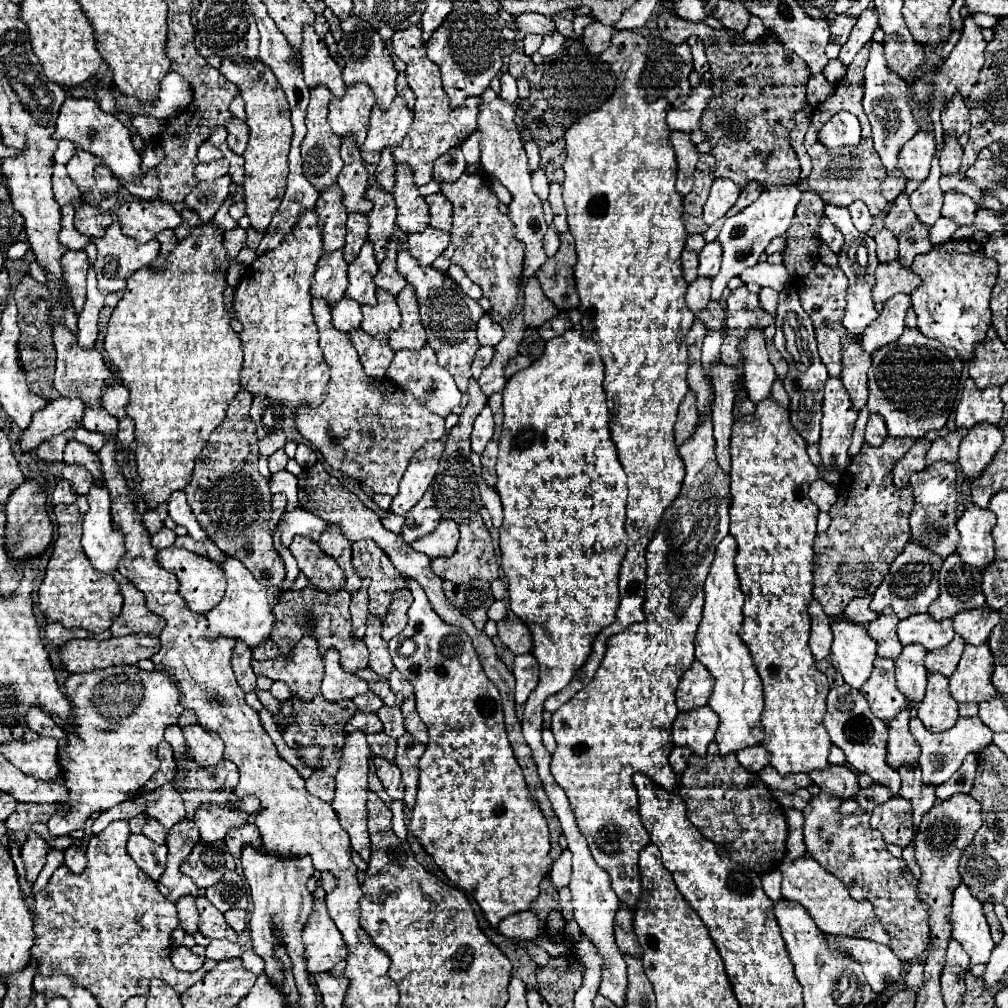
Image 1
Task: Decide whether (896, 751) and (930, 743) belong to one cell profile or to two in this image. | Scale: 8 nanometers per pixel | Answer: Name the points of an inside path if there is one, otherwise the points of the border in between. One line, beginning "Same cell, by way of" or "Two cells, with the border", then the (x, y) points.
Two cells, with the border (912, 719), (910, 721), (910, 731), (920, 746), (920, 756), (918, 765)

